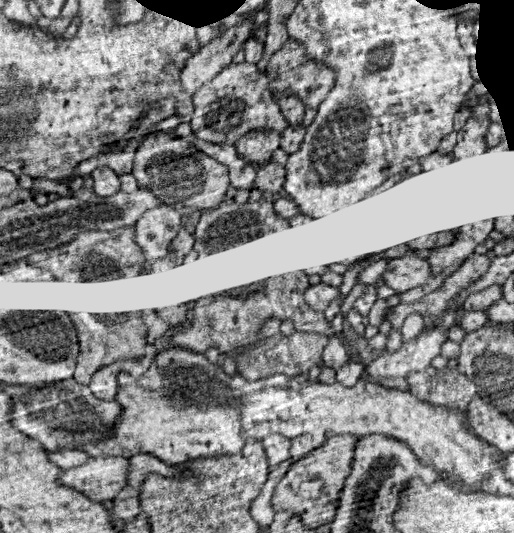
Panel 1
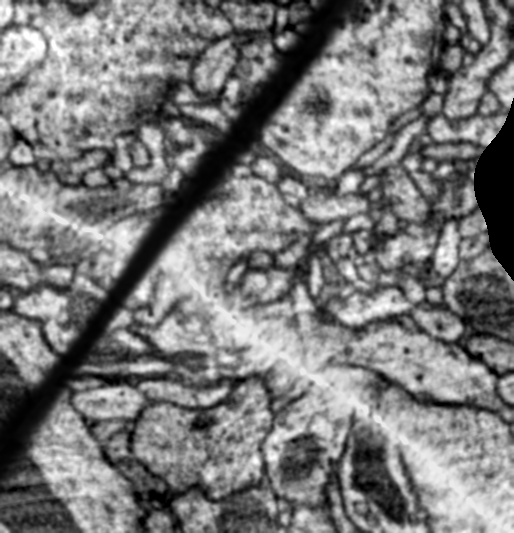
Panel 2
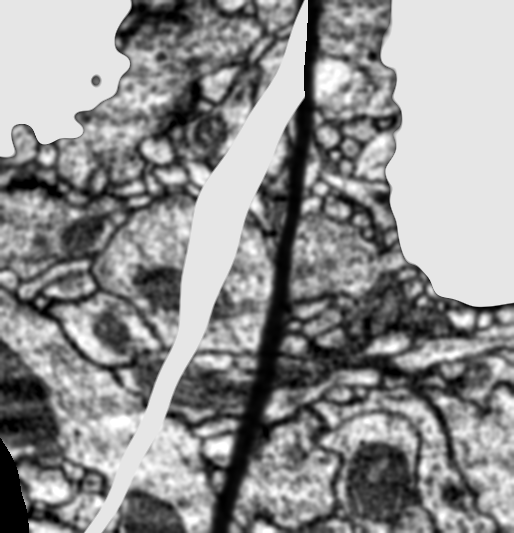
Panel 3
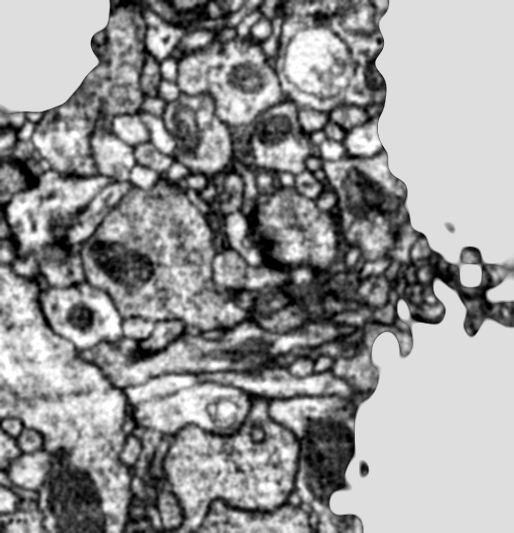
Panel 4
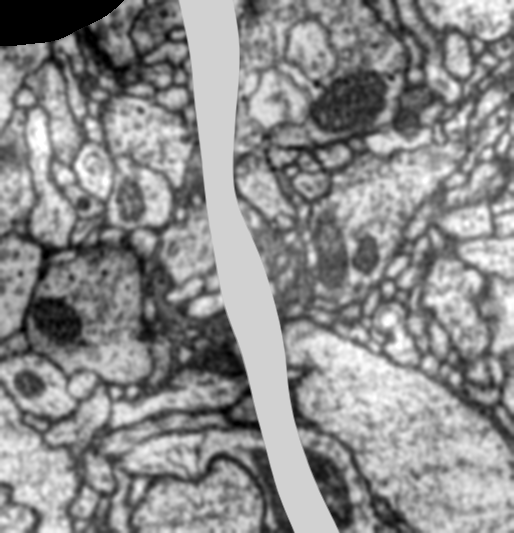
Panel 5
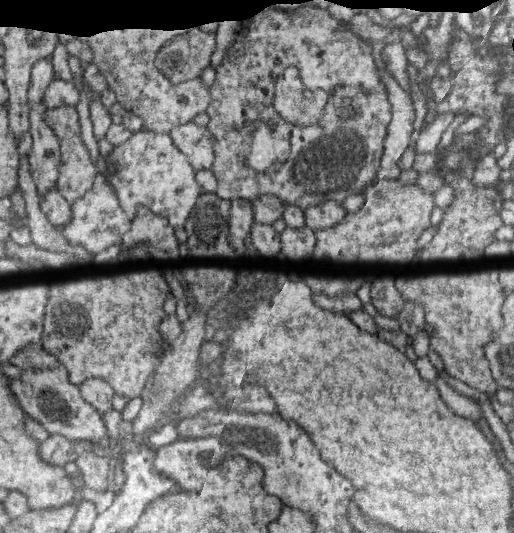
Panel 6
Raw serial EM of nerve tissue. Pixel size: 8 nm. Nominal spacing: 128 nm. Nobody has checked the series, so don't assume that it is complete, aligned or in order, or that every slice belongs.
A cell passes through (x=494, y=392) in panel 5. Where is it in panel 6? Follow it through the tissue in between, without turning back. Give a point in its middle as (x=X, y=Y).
(x=505, y=411)

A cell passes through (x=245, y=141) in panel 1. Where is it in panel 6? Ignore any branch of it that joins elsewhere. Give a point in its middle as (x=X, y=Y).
(x=266, y=211)

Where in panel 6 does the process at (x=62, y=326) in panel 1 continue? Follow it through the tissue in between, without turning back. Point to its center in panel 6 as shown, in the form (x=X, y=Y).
(x=49, y=395)

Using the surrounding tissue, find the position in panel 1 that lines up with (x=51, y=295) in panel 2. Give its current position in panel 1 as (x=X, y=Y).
(x=9, y=326)

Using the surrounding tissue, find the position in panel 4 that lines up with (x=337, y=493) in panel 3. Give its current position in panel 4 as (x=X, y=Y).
(x=292, y=472)

